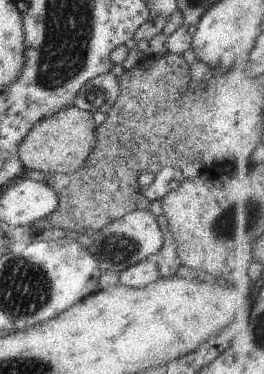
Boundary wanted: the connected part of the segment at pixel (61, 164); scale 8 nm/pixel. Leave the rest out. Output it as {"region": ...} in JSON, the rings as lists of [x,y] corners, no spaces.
{"region":[[[74,106],[59,110],[42,118],[30,127],[28,134],[18,143],[16,152],[25,169],[40,170],[40,172],[70,174],[84,164],[88,154],[94,148],[96,124],[89,112]]]}

